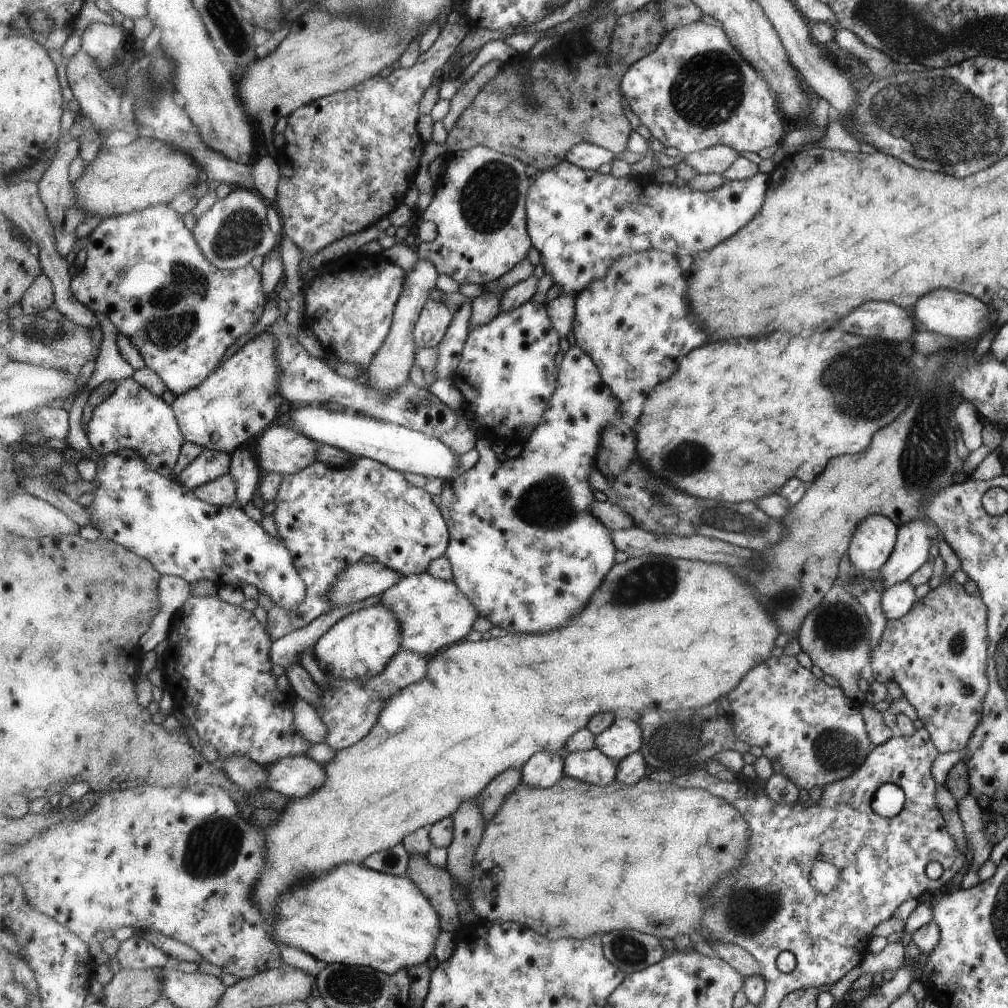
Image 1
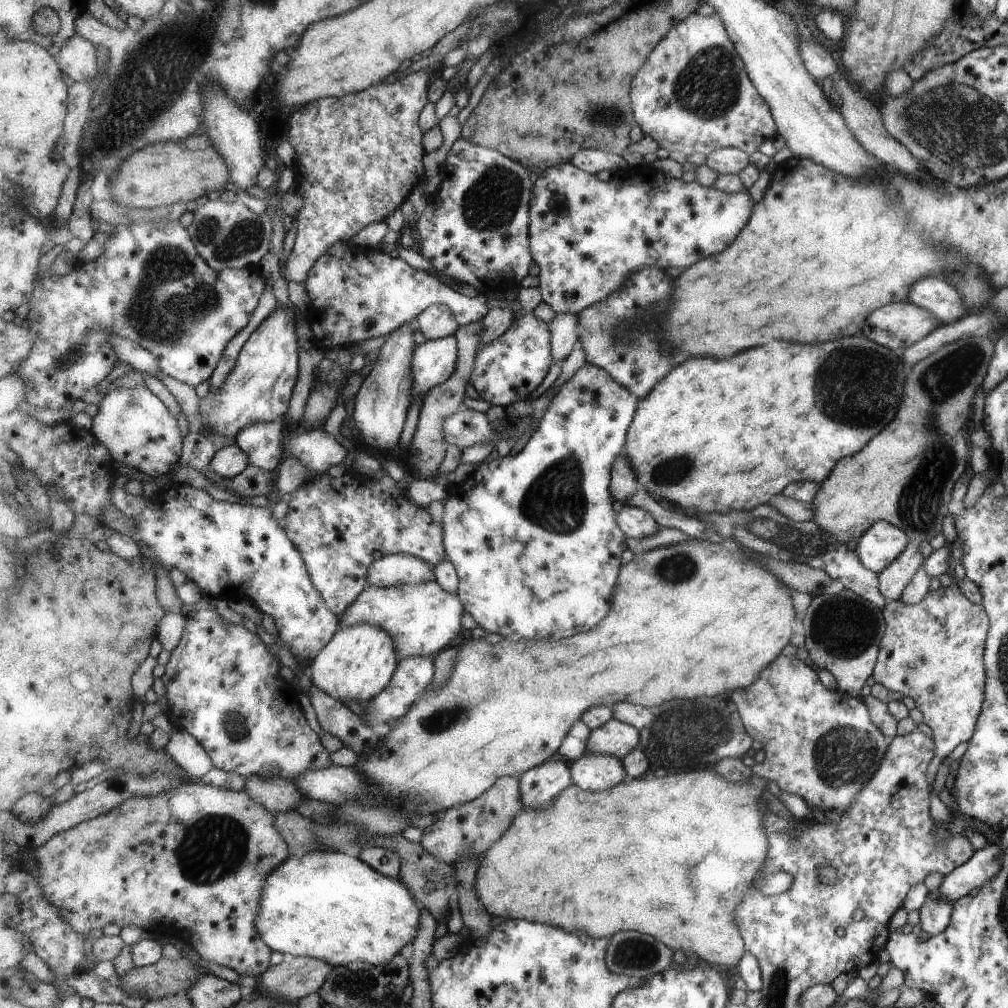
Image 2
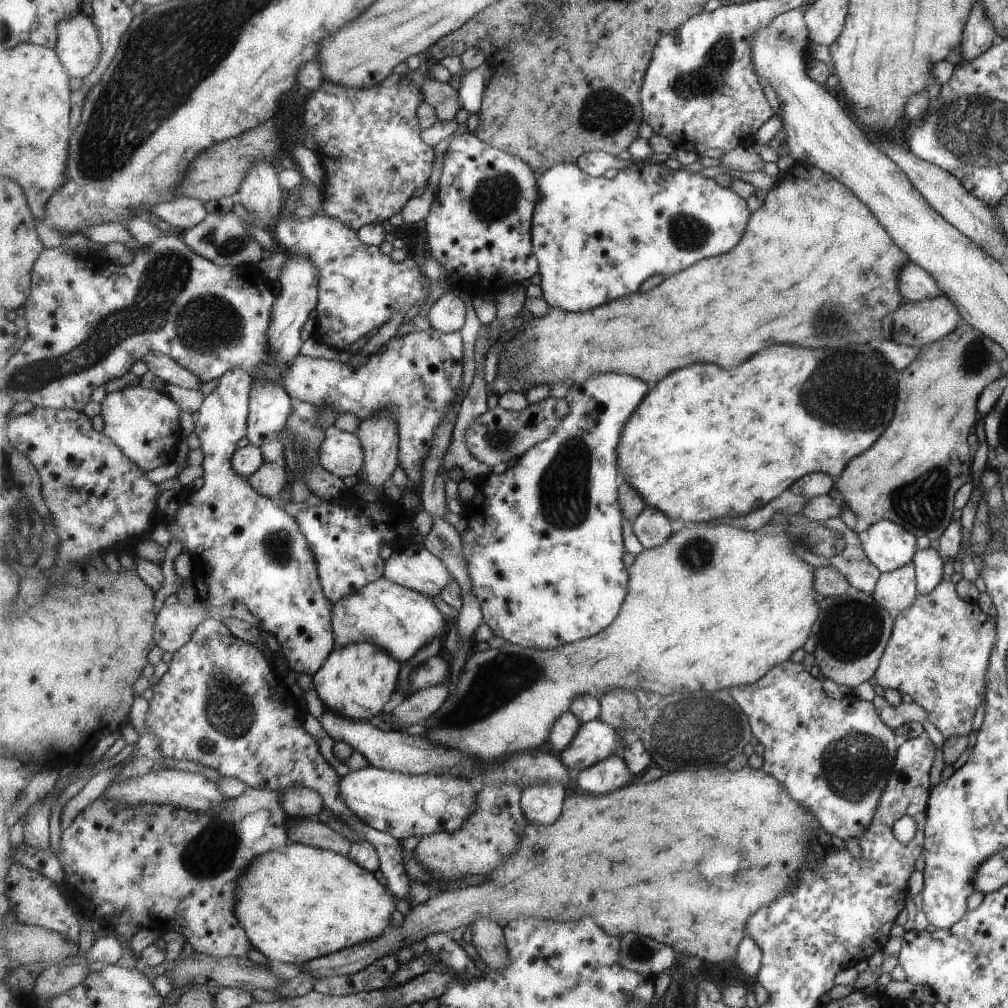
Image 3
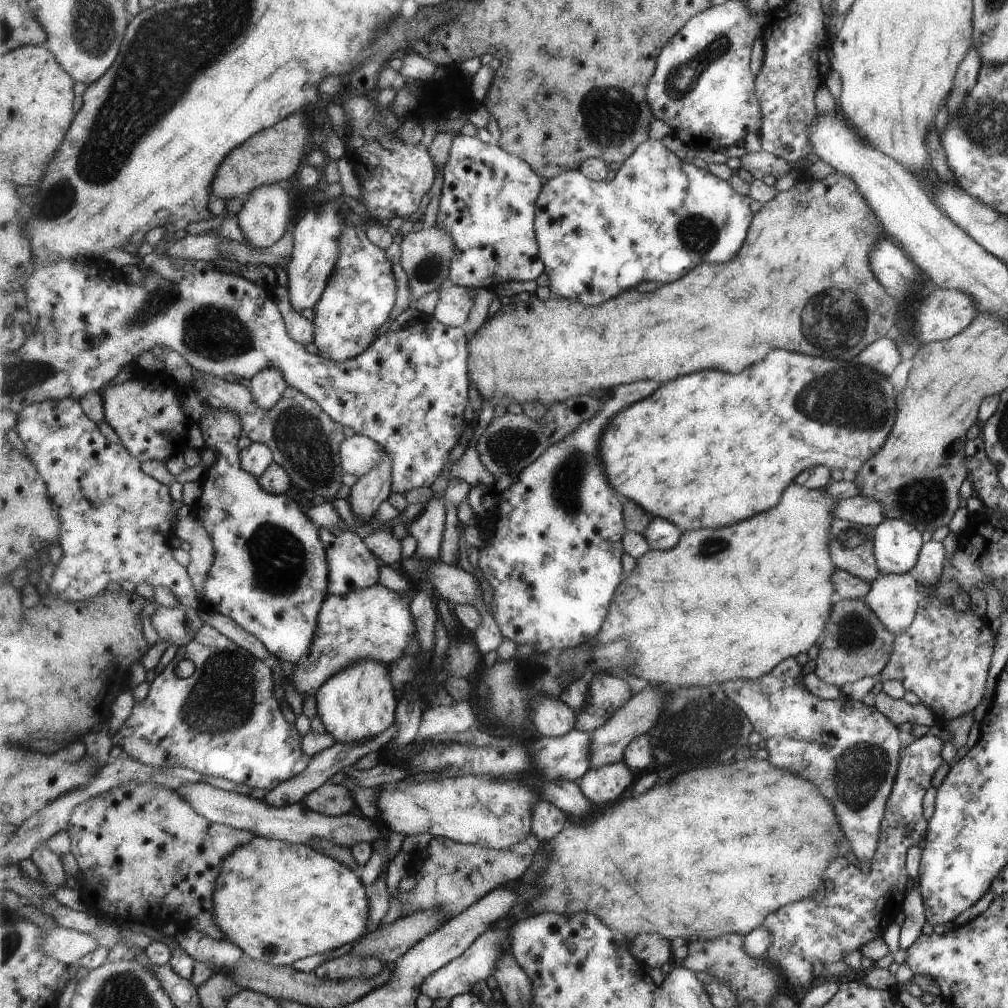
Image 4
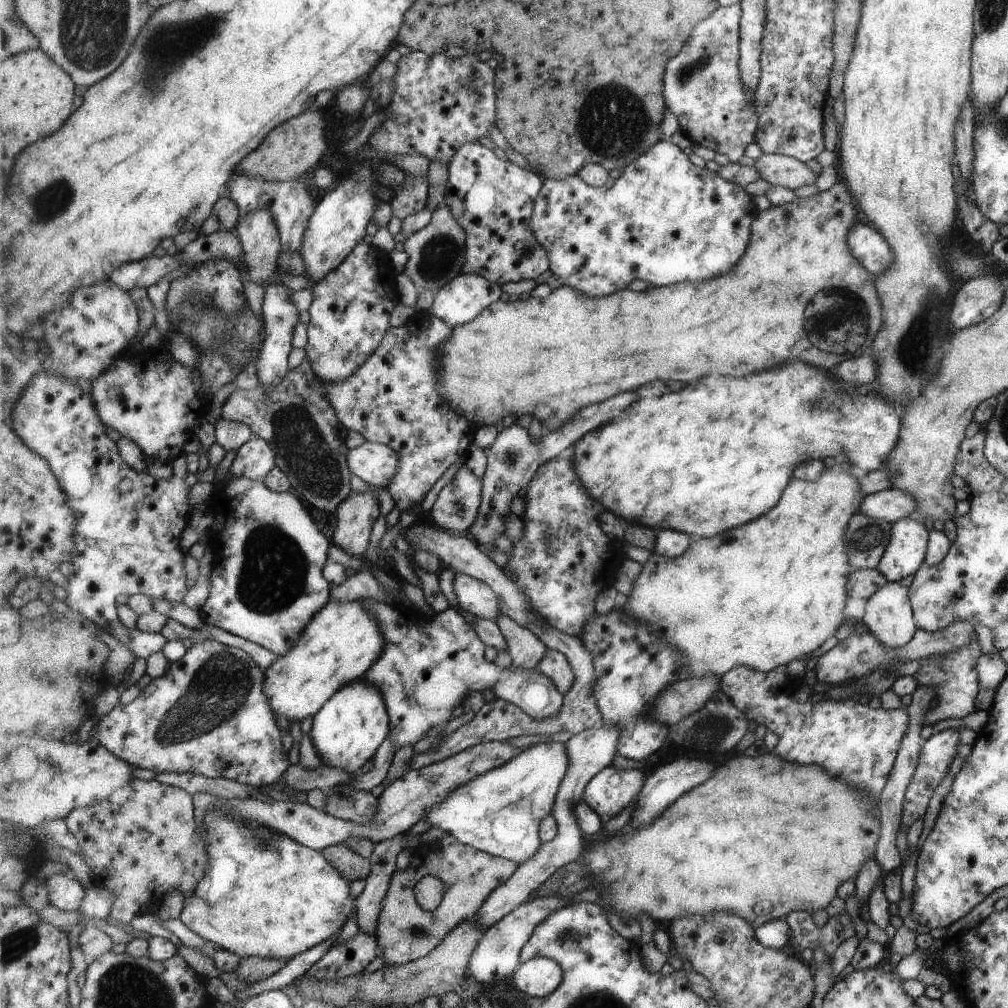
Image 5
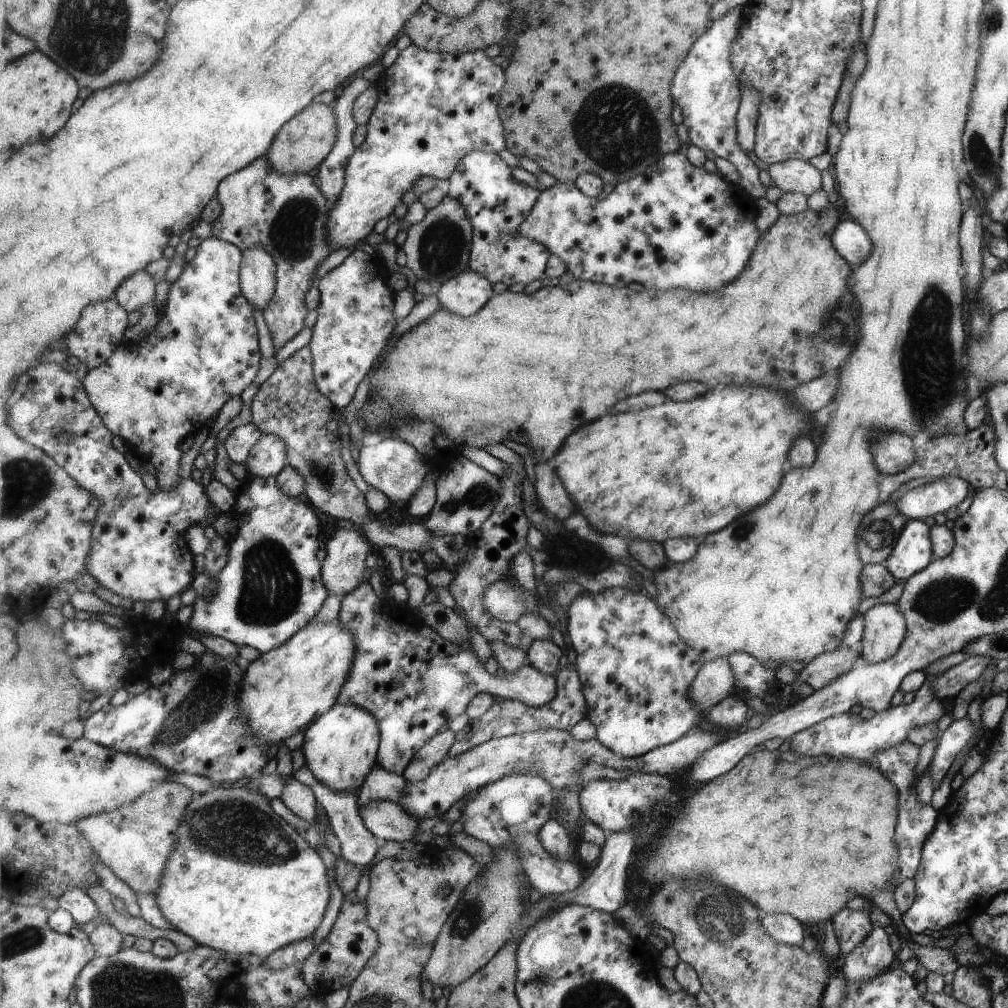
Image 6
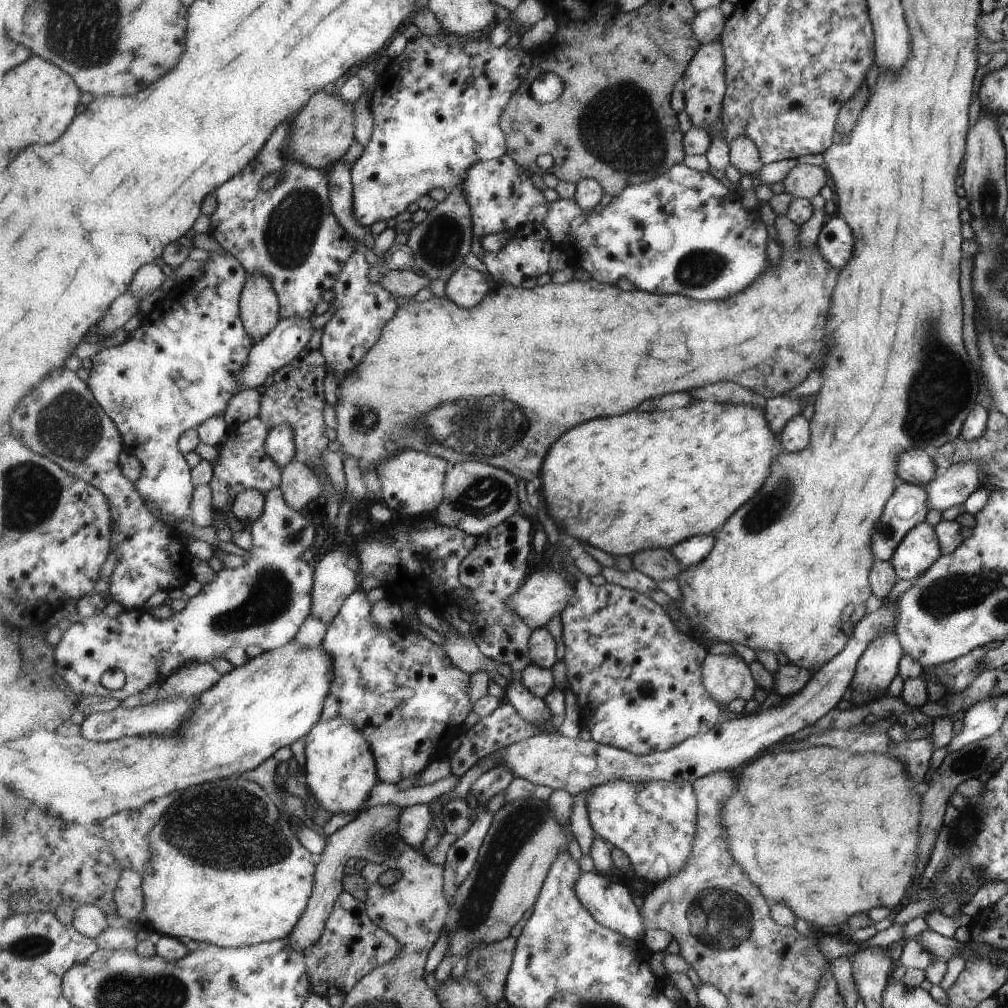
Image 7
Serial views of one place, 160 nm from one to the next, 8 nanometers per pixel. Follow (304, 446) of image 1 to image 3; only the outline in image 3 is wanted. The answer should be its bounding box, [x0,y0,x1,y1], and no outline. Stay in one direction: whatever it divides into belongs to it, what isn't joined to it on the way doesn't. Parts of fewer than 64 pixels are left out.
[320,430,366,478]

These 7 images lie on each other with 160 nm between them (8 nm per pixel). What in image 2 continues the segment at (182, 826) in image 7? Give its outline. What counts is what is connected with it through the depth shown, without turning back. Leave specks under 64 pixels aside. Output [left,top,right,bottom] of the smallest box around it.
[256,848,421,967]

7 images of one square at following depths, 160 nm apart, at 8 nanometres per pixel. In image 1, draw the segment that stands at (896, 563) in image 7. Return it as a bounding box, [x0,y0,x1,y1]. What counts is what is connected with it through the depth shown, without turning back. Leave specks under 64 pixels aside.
[850,515,898,574]

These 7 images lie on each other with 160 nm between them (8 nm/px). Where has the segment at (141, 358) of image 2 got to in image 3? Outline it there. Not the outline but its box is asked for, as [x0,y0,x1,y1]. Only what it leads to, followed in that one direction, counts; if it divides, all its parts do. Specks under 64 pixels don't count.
[141,351,203,391]

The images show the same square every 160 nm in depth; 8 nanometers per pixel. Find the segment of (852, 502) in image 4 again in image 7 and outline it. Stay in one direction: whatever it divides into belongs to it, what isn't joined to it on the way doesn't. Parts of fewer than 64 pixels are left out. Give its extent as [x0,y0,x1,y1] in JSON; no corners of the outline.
[927,460,979,513]

